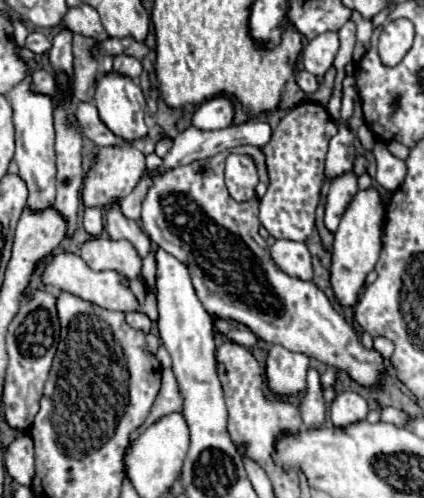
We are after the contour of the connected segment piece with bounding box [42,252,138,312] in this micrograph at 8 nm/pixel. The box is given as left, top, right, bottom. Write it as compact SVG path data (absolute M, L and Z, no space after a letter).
M62 252L62 254L54 256L50 260L50 264L46 266L46 270L42 274L42 280L44 280L44 284L56 286L58 290L66 290L66 292L70 292L74 296L80 296L82 300L88 300L88 302L92 302L92 304L96 304L100 308L106 308L106 310L120 310L120 312L136 312L138 310L138 300L132 294L132 290L128 286L130 282L126 280L126 276L122 276L118 272L112 272L112 270L94 272L76 254Z

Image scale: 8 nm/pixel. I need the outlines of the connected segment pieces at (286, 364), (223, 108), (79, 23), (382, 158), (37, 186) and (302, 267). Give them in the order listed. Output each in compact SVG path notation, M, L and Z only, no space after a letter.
M272 346L266 358L266 386L280 398L296 396L306 390L306 372L310 358L290 352L282 346Z
M218 96L198 106L192 124L200 130L218 130L218 128L228 128L232 124L232 116L234 116L234 108L230 100Z
M88 4L70 8L62 20L62 26L70 28L76 34L90 36L90 38L98 38L100 34L104 34L104 26L102 26L98 12L94 8L90 8Z
M378 142L376 148L374 148L374 158L378 162L378 172L376 172L376 182L384 188L384 190L398 190L402 180L406 178L406 164L404 160L392 156L388 152L388 148Z
M26 60L30 64L28 76L14 86L6 98L10 100L12 108L14 108L14 128L16 128L16 154L14 154L14 162L18 164L18 176L26 182L28 188L28 200L26 200L26 208L30 210L44 210L50 208L54 204L54 196L56 196L56 156L54 156L54 126L52 126L52 102L50 96L44 94L34 94L30 90L30 74L36 68L34 60Z
M276 240L270 246L272 260L288 274L300 280L312 280L312 262L310 252L304 242L294 240Z

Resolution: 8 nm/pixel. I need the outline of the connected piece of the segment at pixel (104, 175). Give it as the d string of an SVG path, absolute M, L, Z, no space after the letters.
M124 144L124 146L108 146L108 148L100 148L92 168L86 172L84 176L84 188L82 188L82 202L86 208L110 208L116 202L120 202L124 196L128 196L134 186L138 186L138 180L146 174L146 166L144 166L144 156L140 158L134 150L130 150L134 146Z

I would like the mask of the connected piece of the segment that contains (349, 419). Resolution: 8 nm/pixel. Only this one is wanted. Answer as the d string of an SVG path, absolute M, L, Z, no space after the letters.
M342 392L334 398L330 406L330 420L334 426L348 426L364 420L368 414L368 404L358 392Z

